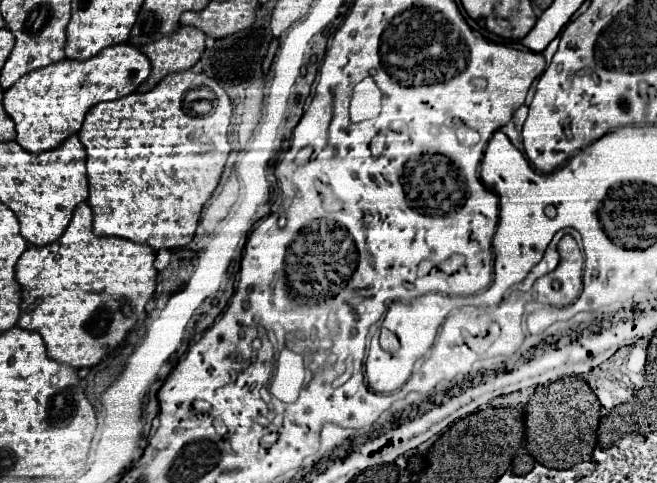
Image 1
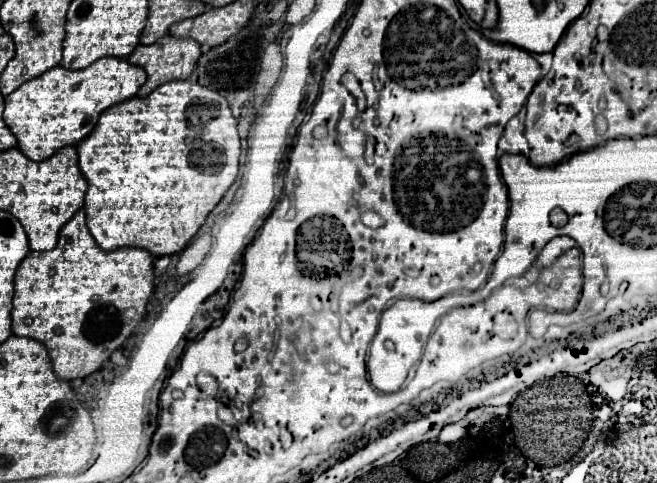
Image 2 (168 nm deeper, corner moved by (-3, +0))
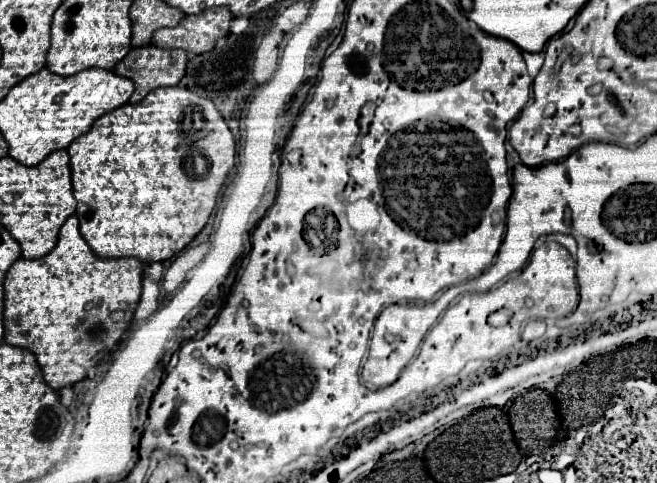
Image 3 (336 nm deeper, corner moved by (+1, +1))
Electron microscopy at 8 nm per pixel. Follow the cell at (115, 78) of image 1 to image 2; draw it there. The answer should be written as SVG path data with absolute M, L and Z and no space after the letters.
M101 58L83 70L65 70L55 66L45 74L25 82L5 98L3 120L17 138L17 148L33 162L51 158L65 146L75 146L97 124L99 114L119 102L137 94L147 76L141 68L131 66L127 60Z

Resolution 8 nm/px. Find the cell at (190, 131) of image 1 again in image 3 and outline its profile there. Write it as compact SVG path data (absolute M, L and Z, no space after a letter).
M177 85L177 87L159 87L157 91L151 91L141 103L135 103L135 105L125 103L125 105L101 115L87 133L77 137L69 145L67 153L71 157L73 191L75 191L75 199L77 199L77 219L81 223L81 235L85 237L89 247L103 259L109 259L109 257L137 257L143 263L153 263L153 261L167 261L173 255L177 255L181 249L185 249L189 245L189 241L209 221L209 215L211 215L211 211L217 203L217 195L219 195L219 191L225 183L225 177L235 165L235 139L233 139L233 133L229 131L223 115L217 111L217 107L211 99L199 97L197 93Z

